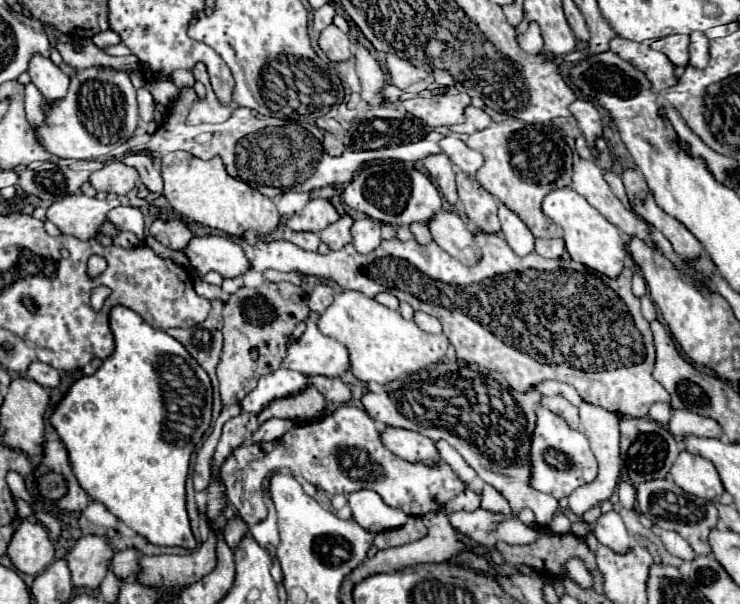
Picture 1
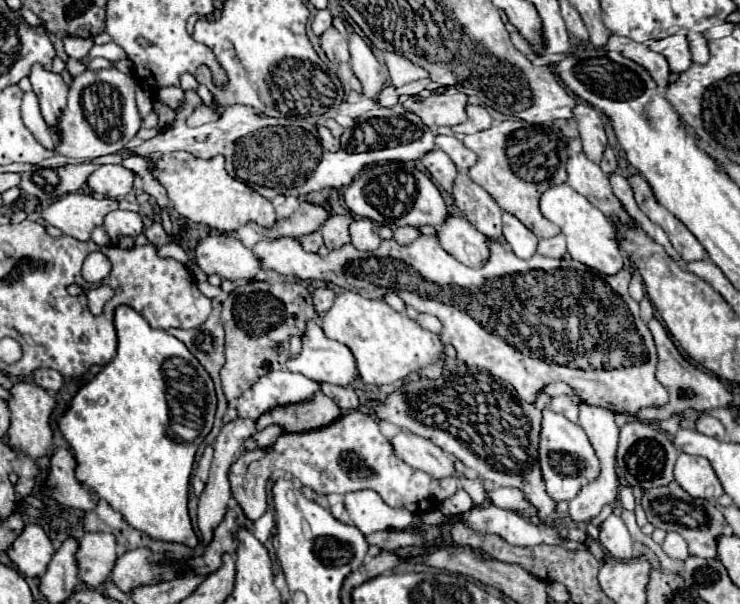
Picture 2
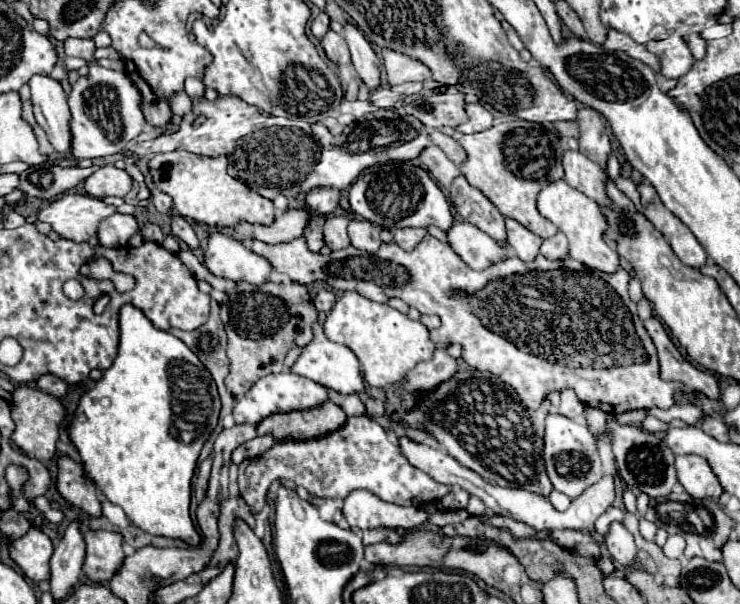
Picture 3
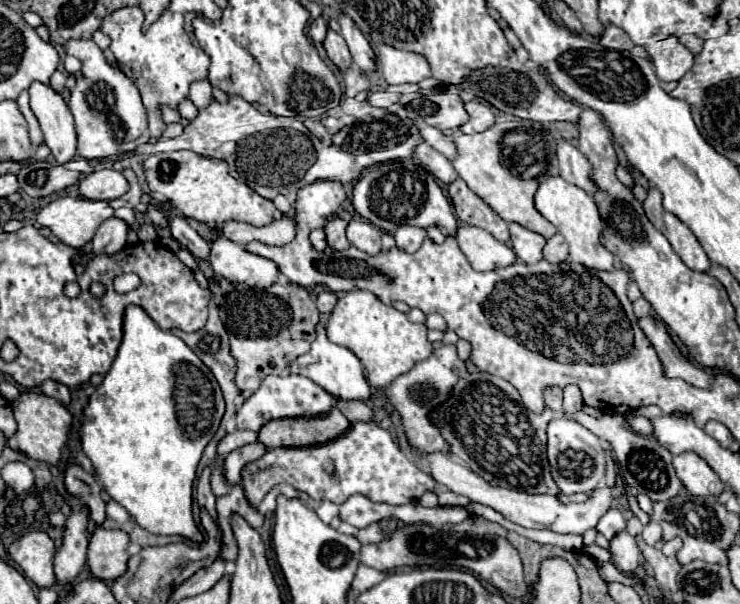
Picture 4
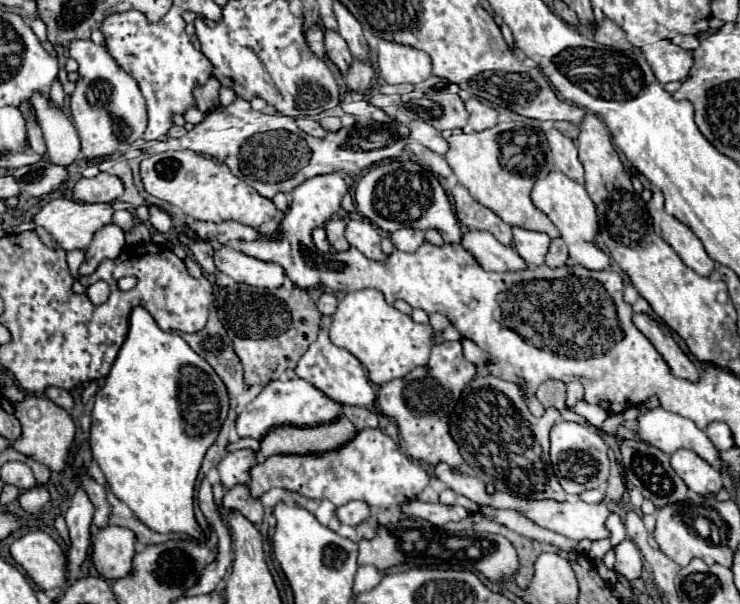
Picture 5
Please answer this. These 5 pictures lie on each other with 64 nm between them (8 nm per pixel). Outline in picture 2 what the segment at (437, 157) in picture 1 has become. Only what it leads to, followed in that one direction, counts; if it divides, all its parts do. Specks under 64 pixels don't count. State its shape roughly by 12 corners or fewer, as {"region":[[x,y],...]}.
{"region":[[440,148],[422,158],[440,188],[452,192],[458,168]]}

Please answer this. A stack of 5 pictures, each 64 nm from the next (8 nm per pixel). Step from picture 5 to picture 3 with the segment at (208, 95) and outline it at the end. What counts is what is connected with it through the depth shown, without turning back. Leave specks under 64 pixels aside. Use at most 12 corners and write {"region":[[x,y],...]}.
{"region":[[200,78],[186,80],[186,94],[196,100],[204,98],[204,82]]}

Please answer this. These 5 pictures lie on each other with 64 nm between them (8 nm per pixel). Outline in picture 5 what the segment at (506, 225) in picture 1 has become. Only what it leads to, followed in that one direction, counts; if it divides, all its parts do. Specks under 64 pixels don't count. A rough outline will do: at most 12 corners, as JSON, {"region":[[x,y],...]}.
{"region":[[514,228],[514,248],[528,266],[542,266],[550,248],[544,232]]}

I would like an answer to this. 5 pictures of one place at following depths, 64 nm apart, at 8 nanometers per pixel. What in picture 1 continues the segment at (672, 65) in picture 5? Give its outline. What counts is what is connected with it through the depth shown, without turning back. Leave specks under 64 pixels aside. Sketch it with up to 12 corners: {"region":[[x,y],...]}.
{"region":[[688,36],[652,40],[674,66],[688,66]]}

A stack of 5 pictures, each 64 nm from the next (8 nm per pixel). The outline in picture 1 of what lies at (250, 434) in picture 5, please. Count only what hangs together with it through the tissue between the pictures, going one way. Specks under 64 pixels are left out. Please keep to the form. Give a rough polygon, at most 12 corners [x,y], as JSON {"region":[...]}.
{"region":[[278,368],[258,380],[240,402],[260,414],[272,400],[296,396],[308,376]]}

